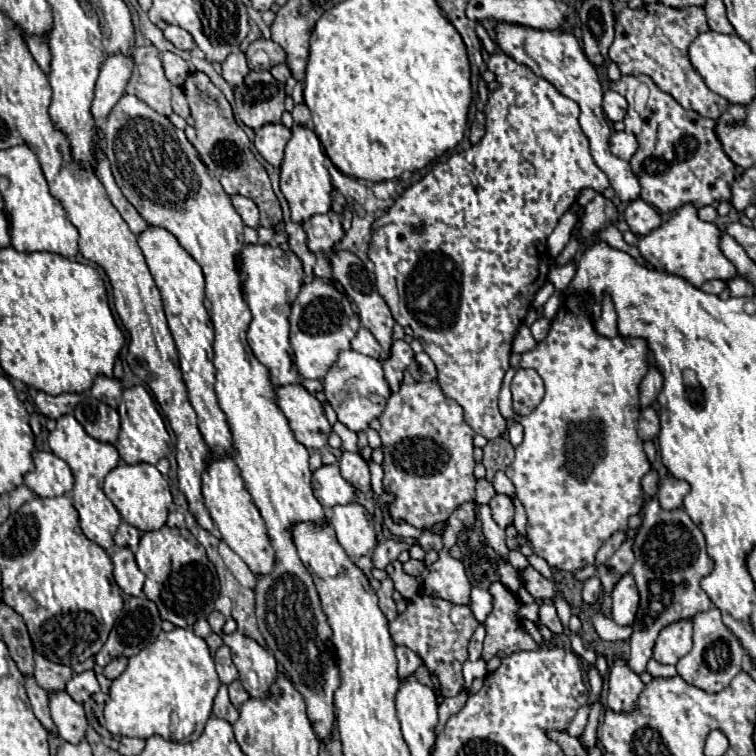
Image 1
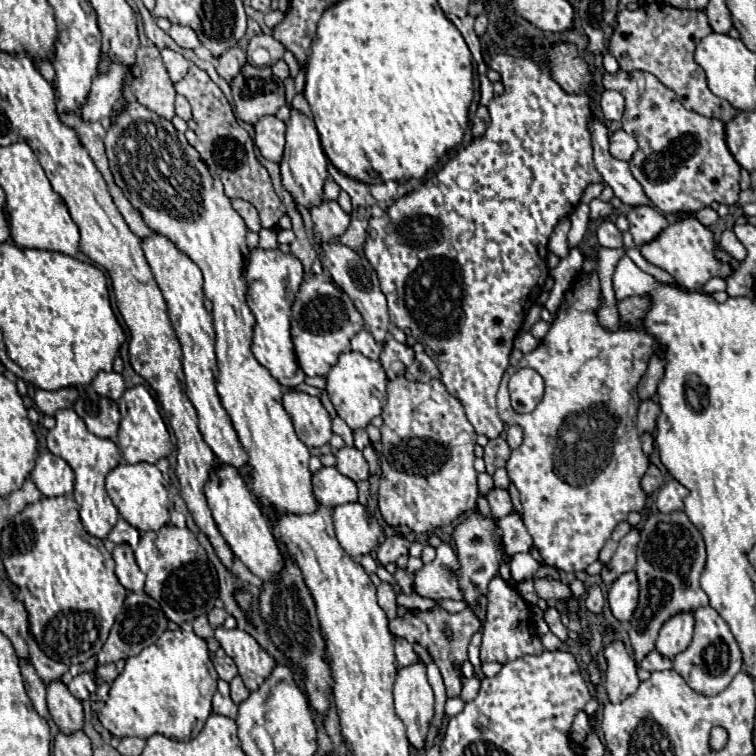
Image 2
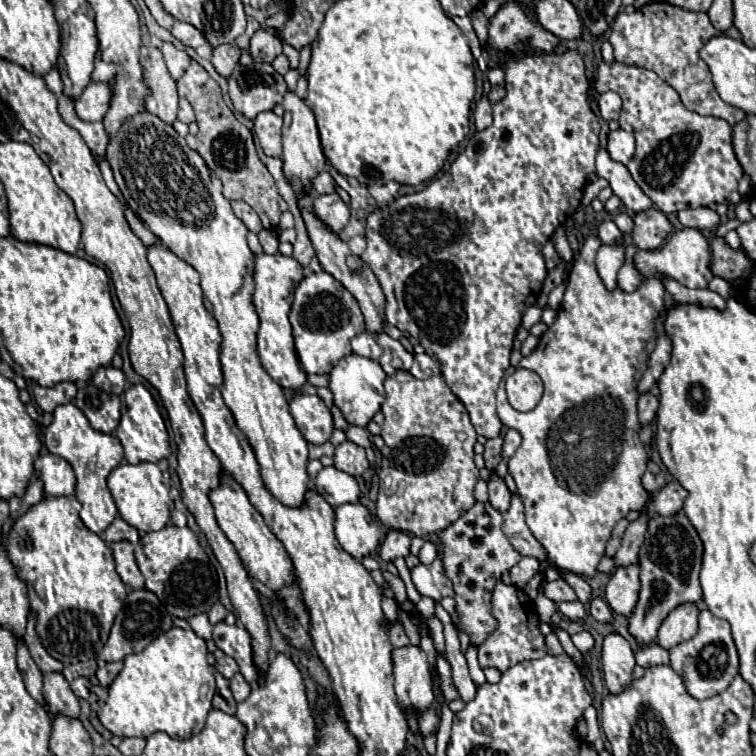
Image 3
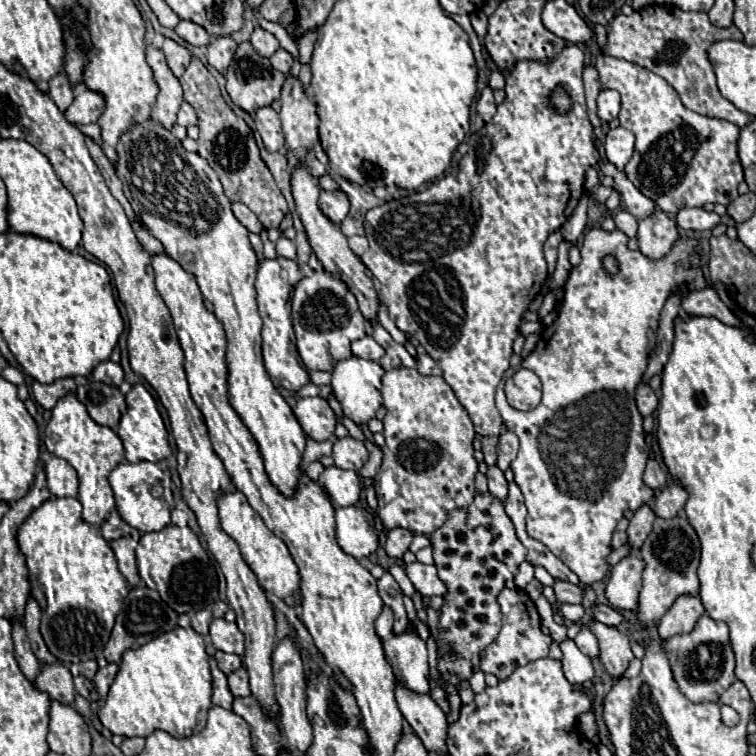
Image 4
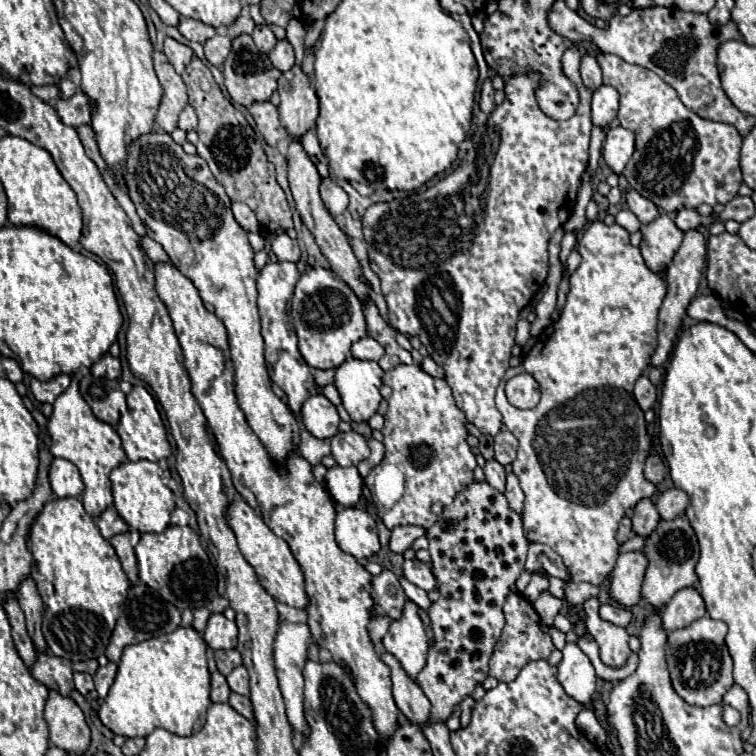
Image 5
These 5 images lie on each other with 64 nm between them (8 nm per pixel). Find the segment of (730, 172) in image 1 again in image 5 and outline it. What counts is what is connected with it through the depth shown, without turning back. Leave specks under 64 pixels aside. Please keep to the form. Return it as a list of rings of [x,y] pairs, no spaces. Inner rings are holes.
[[[598,54],[596,58],[604,72],[604,84],[614,86],[620,94],[620,110],[618,110],[620,126],[636,134],[634,156],[630,158],[630,162],[622,172],[630,188],[634,188],[640,196],[652,200],[664,212],[676,212],[680,208],[698,208],[704,202],[710,206],[718,202],[726,204],[734,196],[738,196],[738,188],[742,184],[742,172],[738,164],[742,136],[736,132],[736,128],[732,128],[730,124],[720,124],[696,116],[680,102],[676,90],[668,86],[652,70],[628,64],[614,54]]]

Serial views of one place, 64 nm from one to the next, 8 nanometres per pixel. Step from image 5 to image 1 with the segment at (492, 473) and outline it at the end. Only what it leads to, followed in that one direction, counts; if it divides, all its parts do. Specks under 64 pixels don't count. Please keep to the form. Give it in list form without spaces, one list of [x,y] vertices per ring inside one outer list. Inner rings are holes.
[[[496,494],[488,506],[492,508],[492,516],[500,528],[508,526],[508,520],[514,518],[514,504],[506,494]]]

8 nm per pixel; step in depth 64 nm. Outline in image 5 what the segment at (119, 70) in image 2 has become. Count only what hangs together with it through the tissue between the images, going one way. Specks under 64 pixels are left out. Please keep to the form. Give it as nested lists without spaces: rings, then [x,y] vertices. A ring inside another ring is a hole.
[[[78,92],[70,98],[60,98],[54,102],[54,110],[58,114],[58,118],[66,124],[66,126],[80,126],[80,124],[90,124],[90,100]]]

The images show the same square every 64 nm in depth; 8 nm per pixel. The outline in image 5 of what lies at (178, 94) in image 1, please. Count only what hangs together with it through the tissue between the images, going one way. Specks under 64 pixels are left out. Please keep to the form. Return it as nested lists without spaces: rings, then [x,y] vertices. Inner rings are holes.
[[[186,106],[180,114],[180,122],[178,122],[178,128],[184,130],[184,132],[190,132],[190,130],[196,130],[198,126],[198,118],[196,118],[196,112],[192,106]]]

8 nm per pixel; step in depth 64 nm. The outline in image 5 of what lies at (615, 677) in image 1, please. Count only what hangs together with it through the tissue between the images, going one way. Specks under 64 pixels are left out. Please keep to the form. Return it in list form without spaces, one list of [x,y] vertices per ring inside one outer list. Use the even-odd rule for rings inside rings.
[[[598,598],[584,602],[588,634],[598,642],[600,658],[606,666],[622,666],[632,654],[632,650],[628,648],[628,632],[620,626],[602,620],[598,608],[600,608]]]

